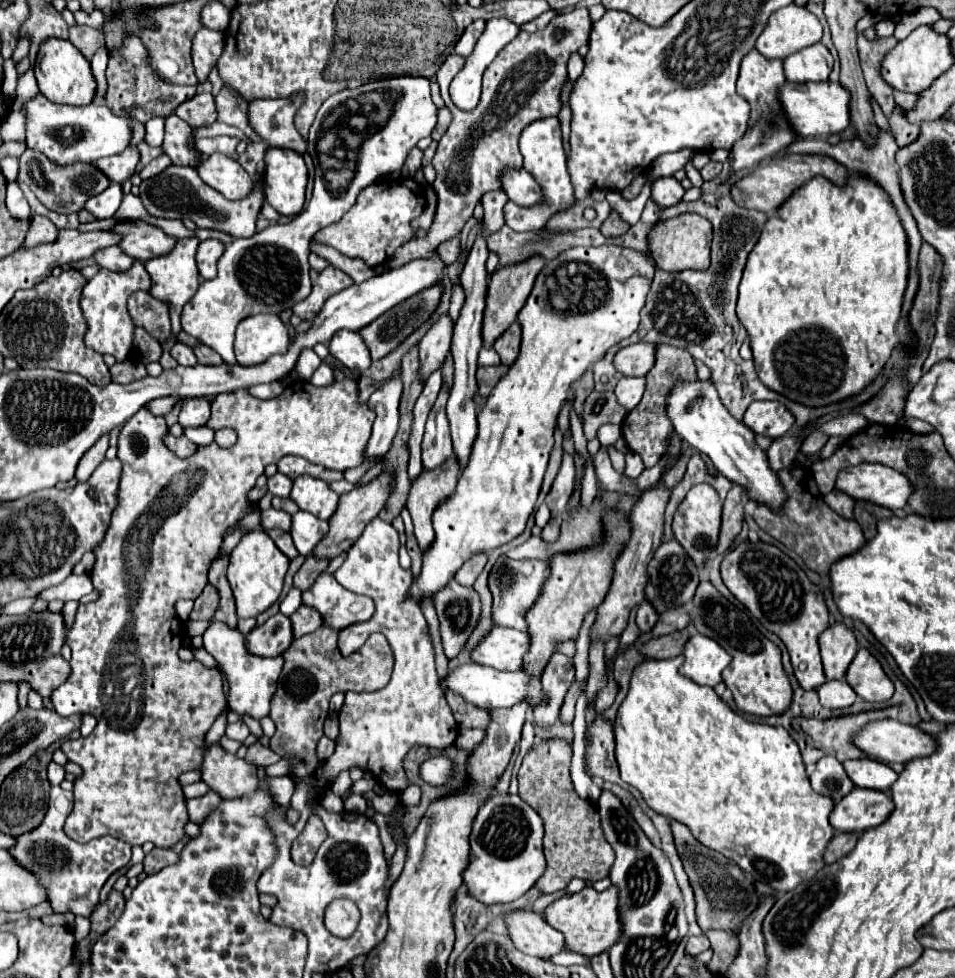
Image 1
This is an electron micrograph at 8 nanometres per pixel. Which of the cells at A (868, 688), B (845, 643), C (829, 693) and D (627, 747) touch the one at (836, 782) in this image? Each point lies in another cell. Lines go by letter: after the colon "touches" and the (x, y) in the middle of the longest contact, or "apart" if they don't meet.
A: apart
B: apart
C: apart
D: touches (816, 791)

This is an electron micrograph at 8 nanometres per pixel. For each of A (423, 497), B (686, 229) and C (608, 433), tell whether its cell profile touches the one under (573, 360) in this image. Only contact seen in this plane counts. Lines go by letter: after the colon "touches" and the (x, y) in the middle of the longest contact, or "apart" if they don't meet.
A: touches (436, 508)
B: touches (652, 260)
C: apart

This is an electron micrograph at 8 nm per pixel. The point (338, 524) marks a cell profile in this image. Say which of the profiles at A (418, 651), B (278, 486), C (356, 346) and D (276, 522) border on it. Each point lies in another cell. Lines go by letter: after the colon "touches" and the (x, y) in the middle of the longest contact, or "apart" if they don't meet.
A: touches (362, 532)
B: apart
C: apart
D: apart

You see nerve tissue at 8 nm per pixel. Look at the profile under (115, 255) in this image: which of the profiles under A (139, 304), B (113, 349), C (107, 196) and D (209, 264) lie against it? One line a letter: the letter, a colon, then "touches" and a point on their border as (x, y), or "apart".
A: apart
B: touches (117, 270)
C: apart
D: apart

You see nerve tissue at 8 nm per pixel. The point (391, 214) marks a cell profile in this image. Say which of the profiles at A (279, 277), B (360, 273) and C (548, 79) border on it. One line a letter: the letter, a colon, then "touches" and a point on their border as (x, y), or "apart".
A: touches (349, 208)
B: touches (345, 254)
C: touches (397, 248)

